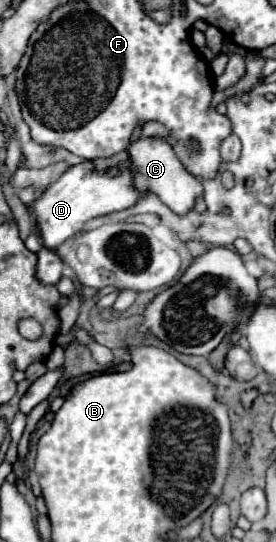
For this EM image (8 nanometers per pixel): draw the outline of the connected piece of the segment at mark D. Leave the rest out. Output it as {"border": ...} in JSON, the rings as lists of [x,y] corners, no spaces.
{"border":[[[83,161],[81,165],[69,167],[57,183],[49,185],[43,191],[43,195],[29,205],[29,213],[35,217],[35,221],[41,229],[43,245],[47,249],[57,249],[61,243],[65,243],[69,237],[73,237],[77,231],[81,231],[89,219],[103,217],[113,211],[123,211],[123,209],[135,205],[137,199],[143,197],[145,193],[137,191],[133,187],[131,179],[133,179],[131,169],[123,171],[117,177],[107,177],[107,173],[99,175],[99,173],[95,173],[91,161]]]}

